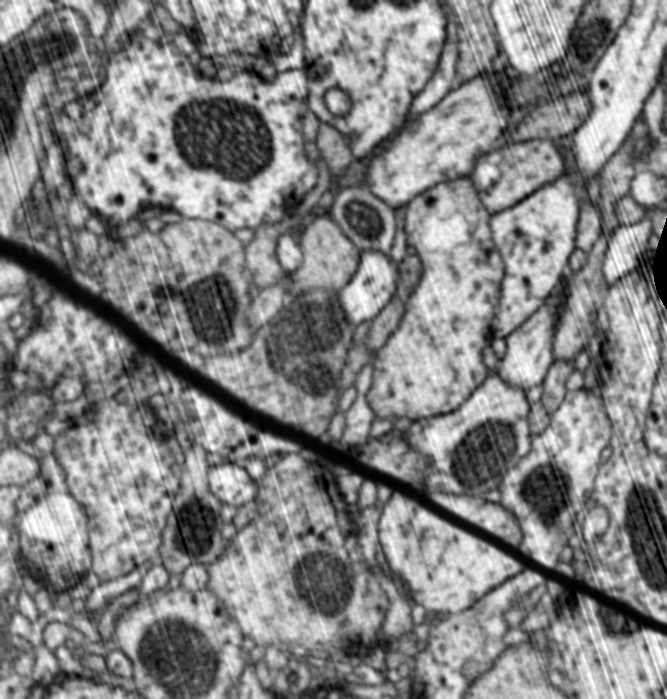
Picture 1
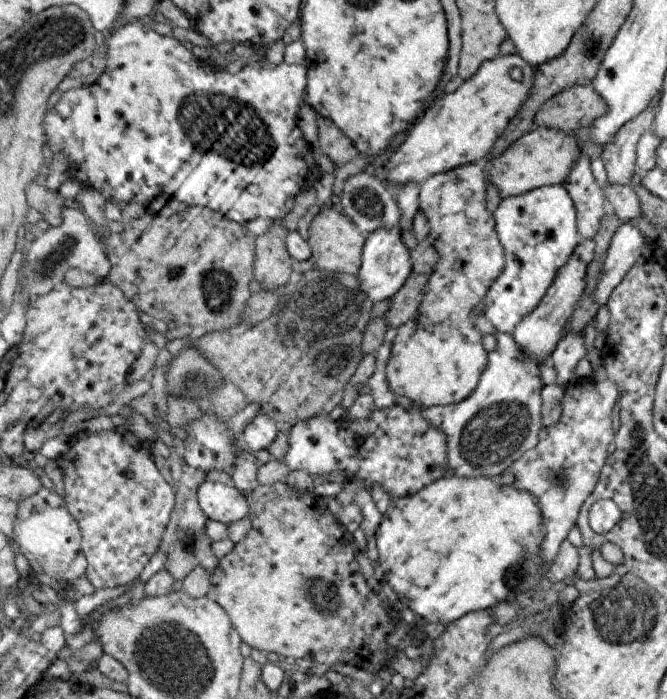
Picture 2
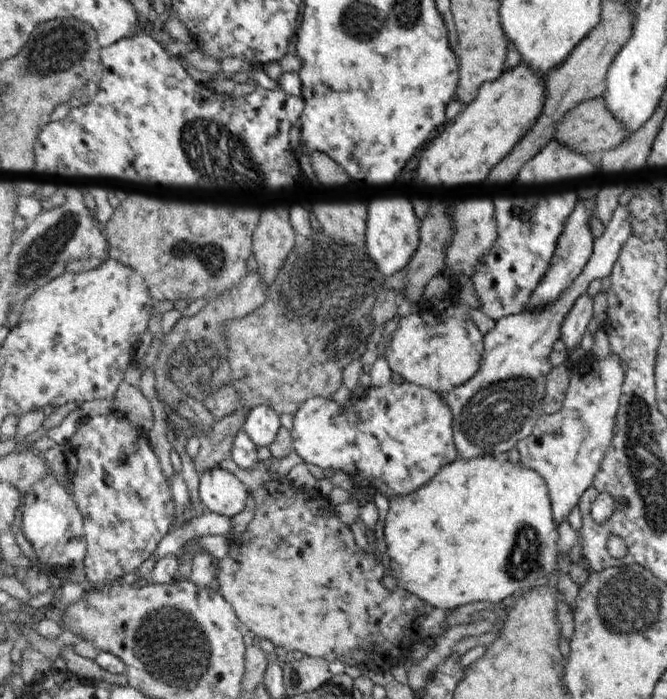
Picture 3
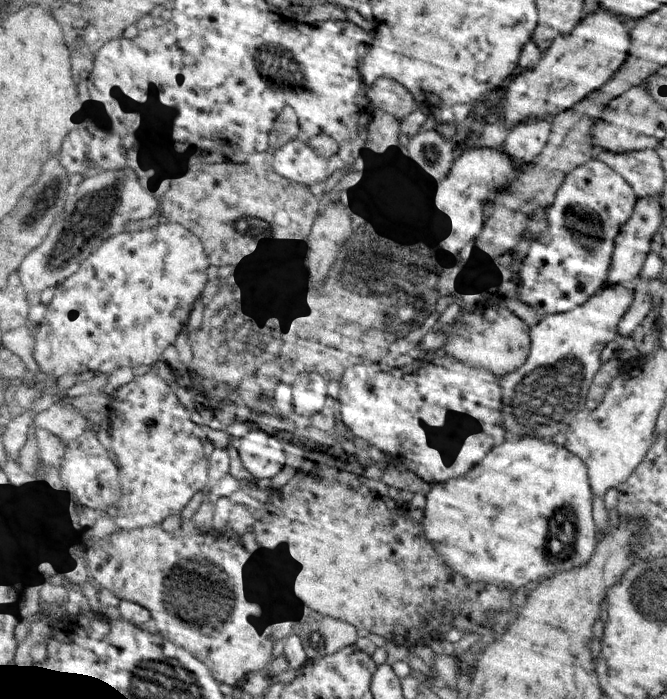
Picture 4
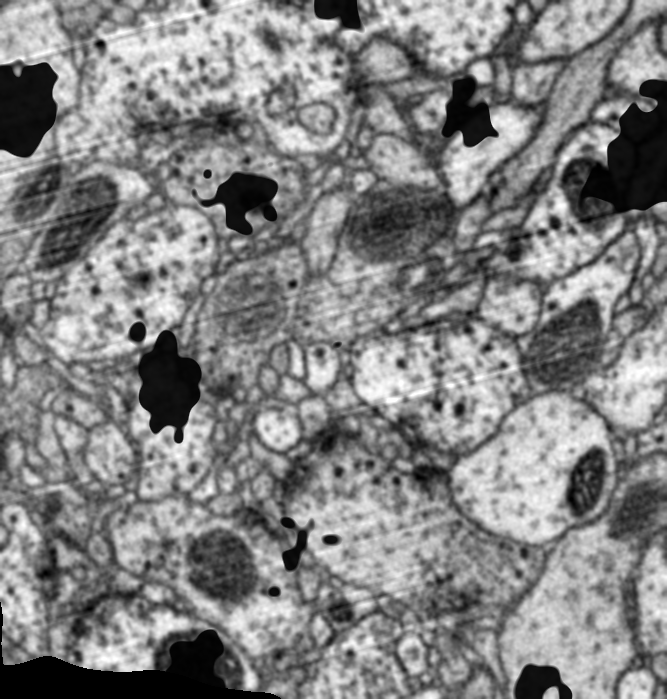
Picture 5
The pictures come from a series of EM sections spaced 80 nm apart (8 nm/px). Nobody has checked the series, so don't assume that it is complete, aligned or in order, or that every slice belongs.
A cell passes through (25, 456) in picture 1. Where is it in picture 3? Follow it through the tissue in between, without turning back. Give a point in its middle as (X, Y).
(25, 469)

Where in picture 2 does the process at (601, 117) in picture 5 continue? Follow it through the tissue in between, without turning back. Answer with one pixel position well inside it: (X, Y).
(592, 206)

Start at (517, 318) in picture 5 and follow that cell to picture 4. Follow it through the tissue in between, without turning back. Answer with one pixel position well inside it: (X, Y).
(494, 338)

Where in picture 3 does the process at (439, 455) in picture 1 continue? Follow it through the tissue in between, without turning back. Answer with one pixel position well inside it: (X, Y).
(501, 406)

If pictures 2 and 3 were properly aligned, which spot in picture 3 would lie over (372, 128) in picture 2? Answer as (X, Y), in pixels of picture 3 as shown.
(372, 159)

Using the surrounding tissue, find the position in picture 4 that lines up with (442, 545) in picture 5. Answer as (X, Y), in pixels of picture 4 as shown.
(420, 580)

